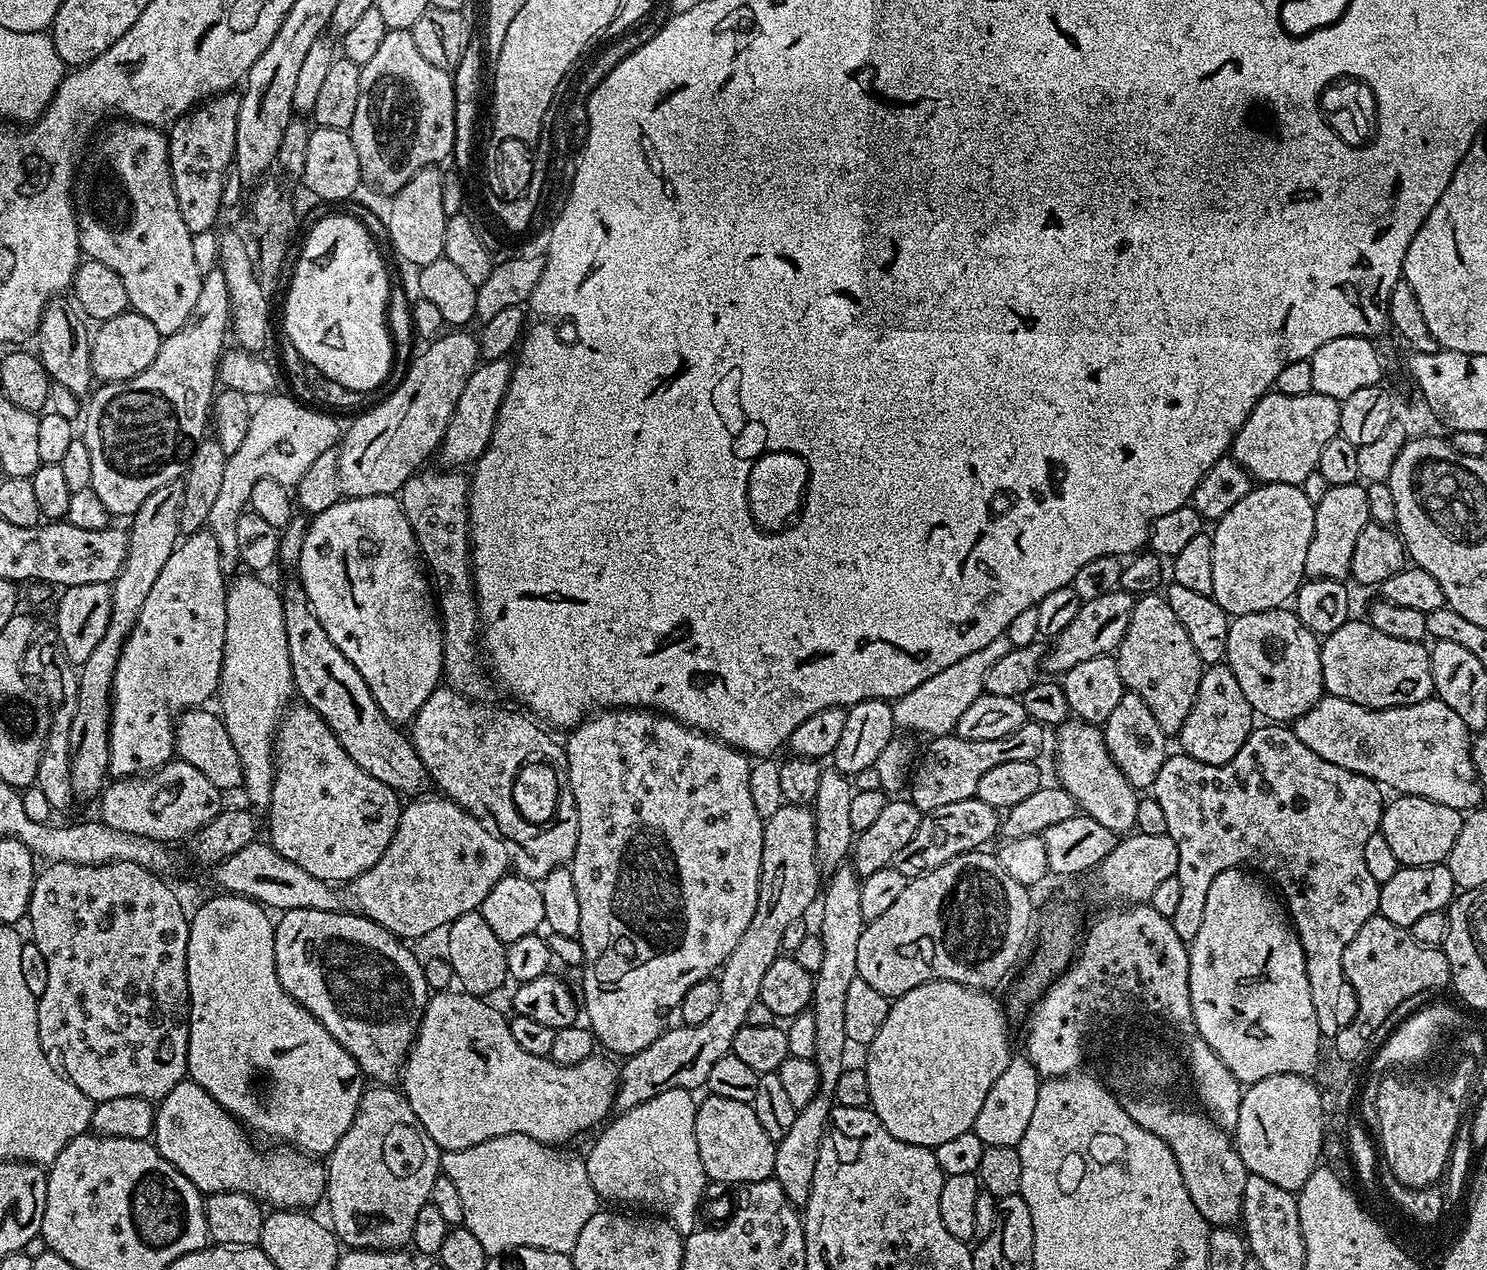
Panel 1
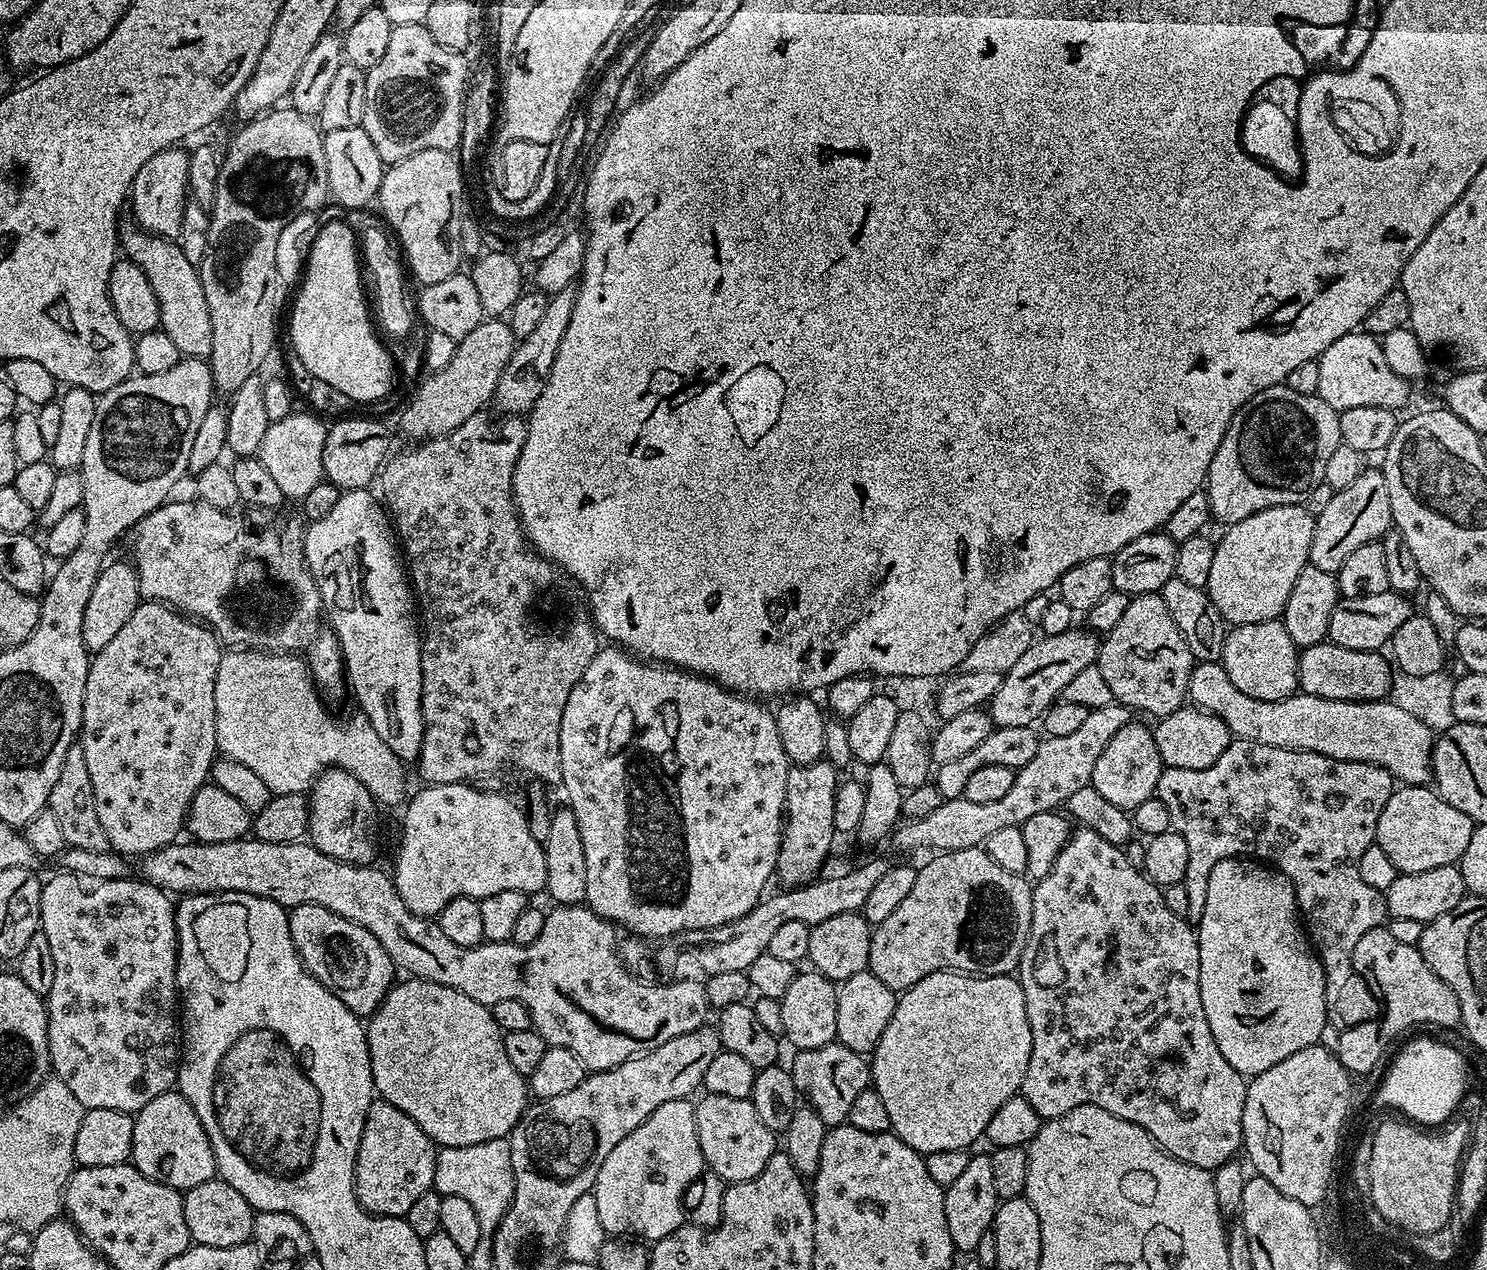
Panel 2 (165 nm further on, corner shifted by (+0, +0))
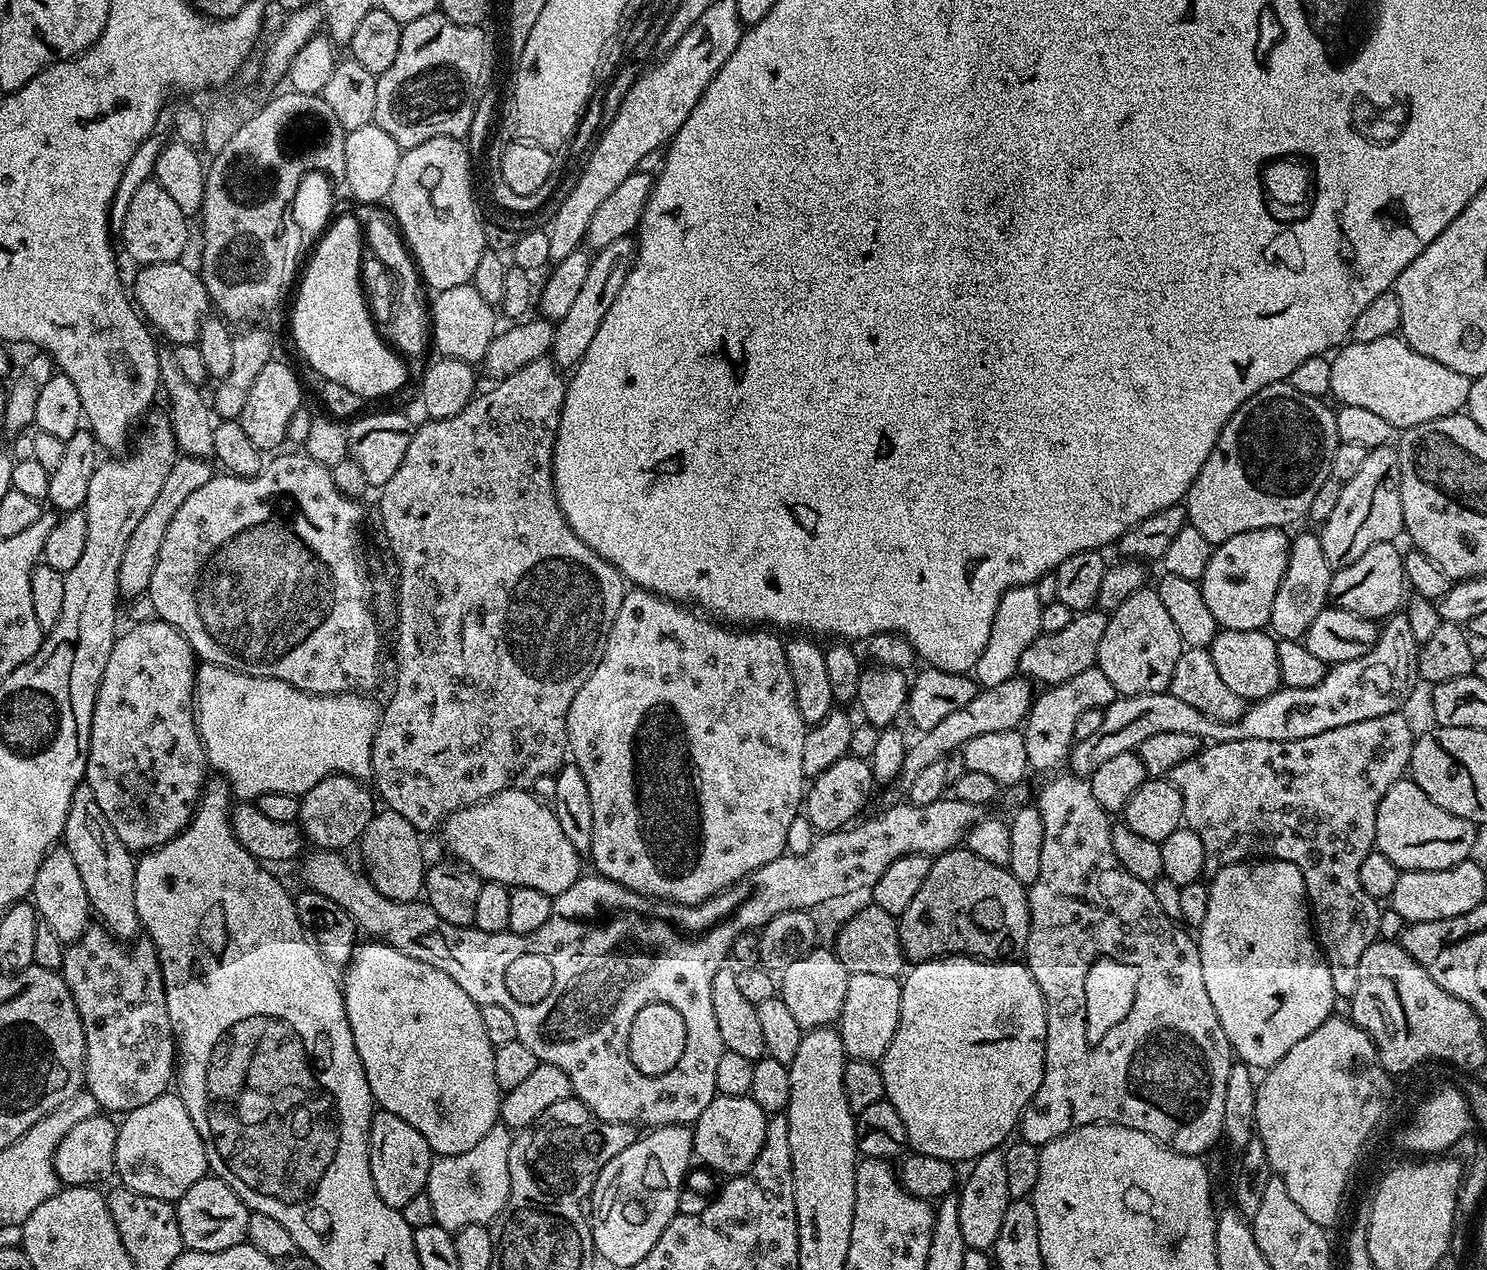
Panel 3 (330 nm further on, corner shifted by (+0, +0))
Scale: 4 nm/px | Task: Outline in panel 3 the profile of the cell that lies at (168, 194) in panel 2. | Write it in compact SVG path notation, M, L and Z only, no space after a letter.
M150 179L134 193L130 207L126 210L126 222L118 233L124 239L124 248L136 266L145 264L175 264L181 259L184 247L188 244L189 217L182 214L178 202L162 190L155 179Z

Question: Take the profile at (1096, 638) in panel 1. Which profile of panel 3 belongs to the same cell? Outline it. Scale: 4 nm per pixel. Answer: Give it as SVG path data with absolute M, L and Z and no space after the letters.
M1013 678L1006 682L998 682L998 686L977 691L973 700L962 710L954 710L947 718L942 718L938 726L920 732L917 740L907 745L902 780L905 785L912 784L921 770L926 770L930 762L943 760L957 751L970 738L978 738L978 734L994 734L994 730L1019 729L1023 725L1028 712L1032 709L1034 699L1033 685L1024 678Z

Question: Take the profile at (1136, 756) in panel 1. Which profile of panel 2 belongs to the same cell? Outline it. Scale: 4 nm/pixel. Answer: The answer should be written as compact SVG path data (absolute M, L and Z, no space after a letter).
M1130 722L1110 738L1106 750L1102 750L1102 758L1094 765L1094 774L1090 787L1098 790L1102 798L1114 802L1114 806L1131 810L1142 806L1142 802L1153 799L1158 786L1158 778L1165 766L1158 754L1158 746L1152 737L1149 725Z

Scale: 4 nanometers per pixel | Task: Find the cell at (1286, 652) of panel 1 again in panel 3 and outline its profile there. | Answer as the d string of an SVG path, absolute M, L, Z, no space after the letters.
M1226 628L1217 631L1216 637L1212 639L1210 651L1222 682L1226 682L1226 686L1230 686L1230 690L1234 690L1234 694L1241 696L1246 702L1255 702L1274 694L1277 688L1281 687L1277 643L1275 635L1259 628L1254 630Z

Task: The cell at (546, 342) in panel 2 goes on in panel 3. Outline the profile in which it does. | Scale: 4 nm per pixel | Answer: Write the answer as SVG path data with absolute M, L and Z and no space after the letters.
M623 236L618 238L618 242L610 242L610 246L599 249L591 257L589 273L586 275L582 290L579 291L566 316L555 321L550 354L561 369L568 370L575 367L585 356L590 342L598 332L598 326L602 326L602 318L606 318L606 310L614 306L614 298L618 298L618 290L622 290L629 270L636 263L636 245L637 241L632 236Z

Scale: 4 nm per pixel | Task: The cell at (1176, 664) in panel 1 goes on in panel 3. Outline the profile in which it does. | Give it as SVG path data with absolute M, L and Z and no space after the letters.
M1145 586L1110 613L1095 663L1114 682L1120 696L1137 696L1167 689L1181 651L1178 626L1174 626L1166 606L1162 606L1155 587Z

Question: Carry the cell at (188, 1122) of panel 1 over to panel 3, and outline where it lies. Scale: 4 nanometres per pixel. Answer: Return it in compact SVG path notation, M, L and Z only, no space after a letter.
M165 1094L154 1098L154 1102L146 1102L146 1106L138 1106L133 1112L127 1113L127 1115L119 1121L116 1130L116 1166L114 1172L117 1177L120 1175L119 1183L123 1185L123 1187L134 1190L138 1194L146 1194L150 1198L162 1198L163 1200L175 1202L180 1200L182 1194L186 1194L186 1190L190 1190L190 1186L194 1186L194 1182L198 1182L208 1171L208 1155L204 1149L204 1143L198 1134L198 1130L194 1126L194 1118L190 1118L190 1114L186 1110L186 1106L182 1102L182 1098L179 1094Z

